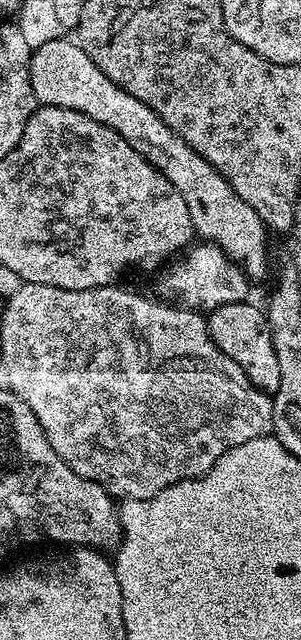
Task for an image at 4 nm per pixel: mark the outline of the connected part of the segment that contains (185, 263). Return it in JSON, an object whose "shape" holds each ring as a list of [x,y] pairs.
{"shape":[[[195,243],[179,255],[165,269],[162,284],[170,296],[175,296],[181,307],[191,310],[213,310],[225,304],[241,304],[247,299],[247,273],[218,249],[217,244]]]}

